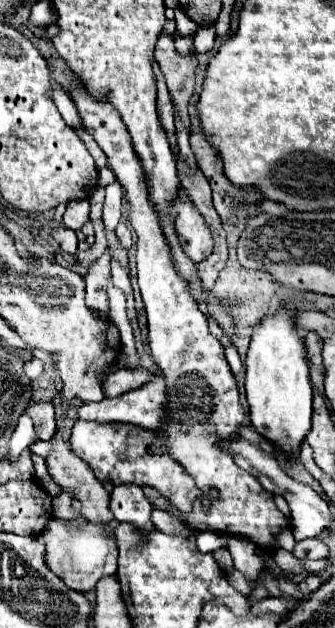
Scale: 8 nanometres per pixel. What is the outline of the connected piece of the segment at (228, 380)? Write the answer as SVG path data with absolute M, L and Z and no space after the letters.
M72 80L68 84L68 92L84 128L104 150L108 166L126 192L130 224L138 236L138 286L148 316L148 344L152 358L162 370L168 384L168 424L158 432L160 440L156 440L150 450L154 452L168 446L172 458L178 460L188 470L188 474L194 474L194 480L204 490L204 494L208 494L212 486L218 490L220 498L210 504L210 512L204 512L198 500L194 502L194 512L186 516L186 522L192 530L212 530L226 536L244 536L260 548L274 550L276 534L282 530L286 518L276 508L274 496L266 492L252 474L236 466L228 452L218 448L220 442L238 436L240 422L244 420L244 408L240 404L236 378L226 362L222 344L216 336L210 334L208 318L200 312L196 300L188 294L190 288L174 266L170 244L164 236L158 212L150 200L148 178L144 178L146 172L132 146L128 128L122 122L118 110L114 110L108 100L94 98L82 84L76 84Z

